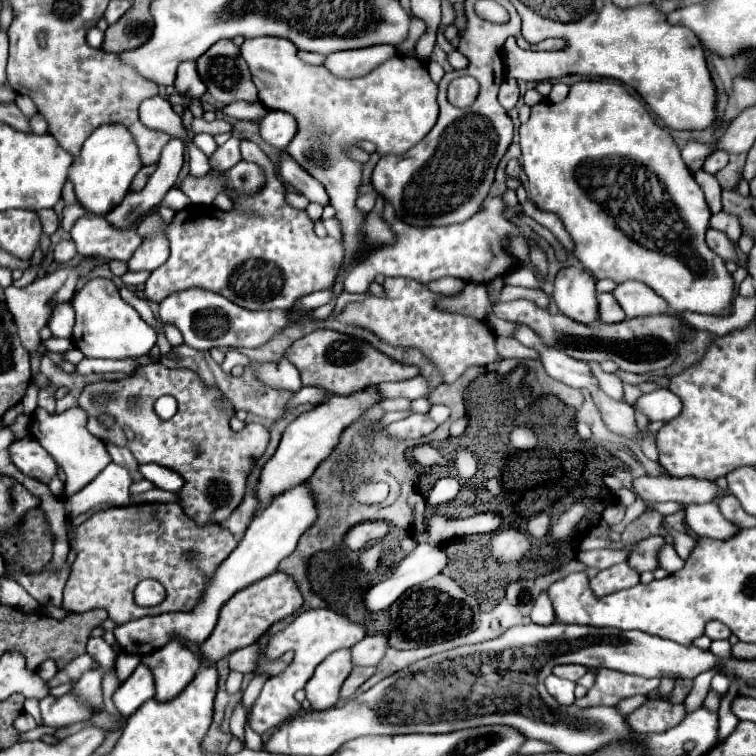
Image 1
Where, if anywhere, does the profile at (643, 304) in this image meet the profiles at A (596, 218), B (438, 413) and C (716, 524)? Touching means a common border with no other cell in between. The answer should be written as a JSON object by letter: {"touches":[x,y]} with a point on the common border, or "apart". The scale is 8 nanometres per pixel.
{"A":{"touches":[649,287]},"B":"apart","C":"apart"}

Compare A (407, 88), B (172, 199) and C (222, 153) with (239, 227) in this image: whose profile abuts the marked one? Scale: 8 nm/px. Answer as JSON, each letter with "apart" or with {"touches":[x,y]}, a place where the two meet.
{"A":{"touches":[344,251]},"B":{"touches":[183,208]},"C":{"touches":[240,150]}}

